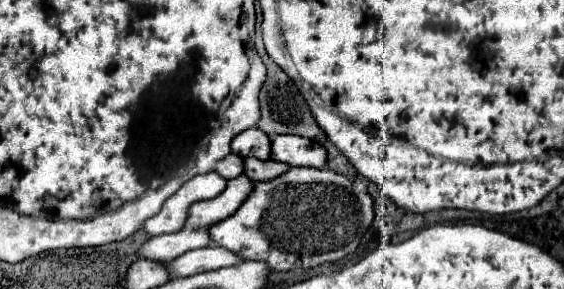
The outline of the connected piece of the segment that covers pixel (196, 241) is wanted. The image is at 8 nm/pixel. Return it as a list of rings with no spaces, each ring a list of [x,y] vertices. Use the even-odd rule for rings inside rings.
[[[241,174],[233,180],[227,182],[227,188],[225,192],[221,192],[217,198],[213,200],[203,200],[203,202],[195,202],[191,208],[189,208],[189,218],[187,218],[187,224],[183,226],[183,230],[175,232],[175,234],[161,234],[161,236],[153,236],[149,240],[149,244],[141,246],[141,252],[139,252],[139,258],[149,258],[149,260],[157,260],[157,262],[171,262],[175,260],[177,256],[189,252],[189,250],[195,250],[195,248],[201,248],[201,246],[209,246],[211,244],[211,236],[209,236],[209,228],[225,218],[229,218],[231,214],[235,214],[239,210],[239,206],[245,202],[245,198],[251,194],[253,190],[253,182],[249,180],[249,176]]]

